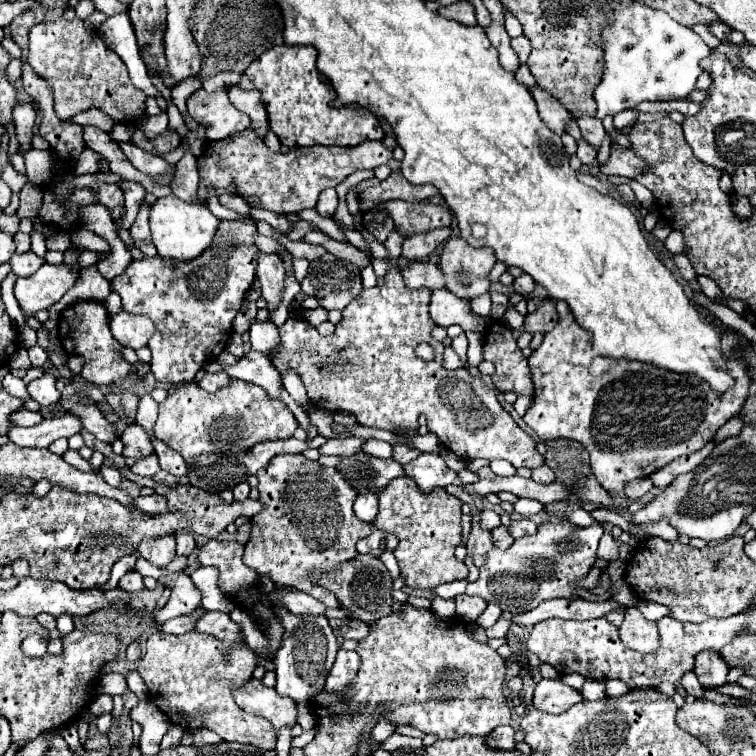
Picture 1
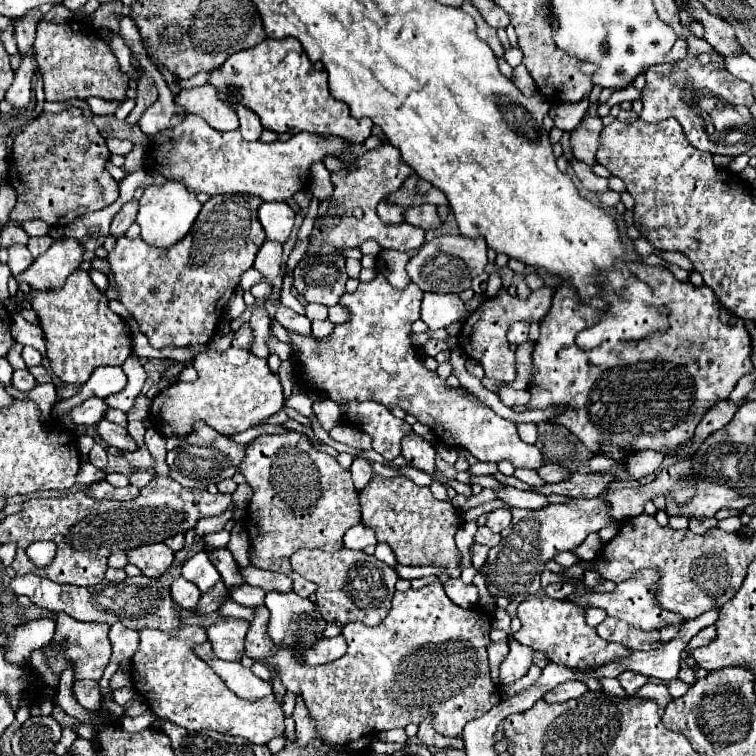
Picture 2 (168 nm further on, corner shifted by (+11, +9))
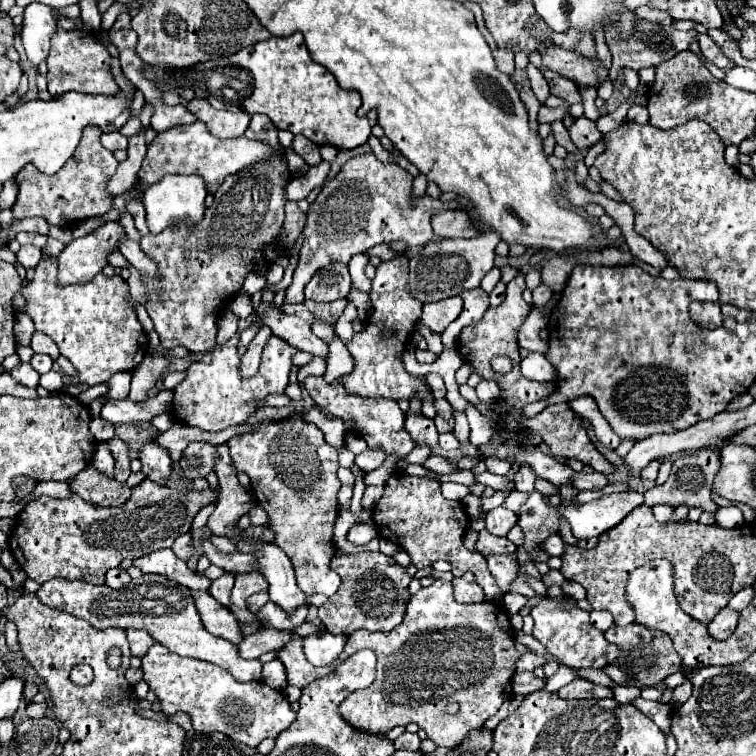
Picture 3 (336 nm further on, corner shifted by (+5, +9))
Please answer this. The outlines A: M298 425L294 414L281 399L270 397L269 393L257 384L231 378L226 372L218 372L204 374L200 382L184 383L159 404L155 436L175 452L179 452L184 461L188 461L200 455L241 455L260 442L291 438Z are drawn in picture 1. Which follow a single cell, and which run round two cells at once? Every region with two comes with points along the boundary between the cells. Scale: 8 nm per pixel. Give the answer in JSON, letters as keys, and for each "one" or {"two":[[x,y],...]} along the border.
{"A":{"two":[[231,378],[228,383],[213,392],[207,391],[196,383]]}}

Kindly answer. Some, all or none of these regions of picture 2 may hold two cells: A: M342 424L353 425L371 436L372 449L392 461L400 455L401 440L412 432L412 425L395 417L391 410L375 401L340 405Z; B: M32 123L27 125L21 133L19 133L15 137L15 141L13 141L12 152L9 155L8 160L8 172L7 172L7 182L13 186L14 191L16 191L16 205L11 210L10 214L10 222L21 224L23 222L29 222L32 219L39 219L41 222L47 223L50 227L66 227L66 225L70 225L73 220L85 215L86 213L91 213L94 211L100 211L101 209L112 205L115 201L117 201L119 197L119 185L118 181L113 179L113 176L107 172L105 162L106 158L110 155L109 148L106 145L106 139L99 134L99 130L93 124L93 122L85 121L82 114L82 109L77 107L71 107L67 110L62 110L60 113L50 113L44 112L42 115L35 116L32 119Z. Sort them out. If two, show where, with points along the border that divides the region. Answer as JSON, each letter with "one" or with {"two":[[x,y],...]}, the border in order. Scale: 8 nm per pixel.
{"A":"one","B":"one"}

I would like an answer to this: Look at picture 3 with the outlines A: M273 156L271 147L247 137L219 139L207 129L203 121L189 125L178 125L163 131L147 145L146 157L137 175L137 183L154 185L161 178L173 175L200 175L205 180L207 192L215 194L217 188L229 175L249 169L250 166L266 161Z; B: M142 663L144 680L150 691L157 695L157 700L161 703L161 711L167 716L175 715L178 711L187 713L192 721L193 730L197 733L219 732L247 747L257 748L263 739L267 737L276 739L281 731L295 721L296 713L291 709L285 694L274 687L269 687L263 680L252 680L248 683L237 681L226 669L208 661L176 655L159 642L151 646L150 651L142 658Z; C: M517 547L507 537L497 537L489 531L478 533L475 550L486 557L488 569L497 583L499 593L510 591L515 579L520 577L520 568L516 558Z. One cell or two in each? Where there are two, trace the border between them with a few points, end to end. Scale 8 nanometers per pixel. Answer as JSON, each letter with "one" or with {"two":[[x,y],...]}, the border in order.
{"A":"one","B":"one","C":{"two":[[515,554],[492,554],[486,558]]}}

